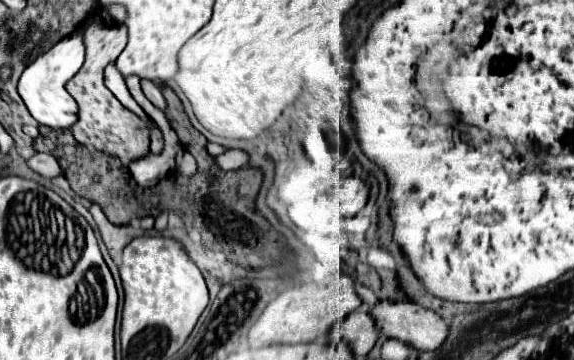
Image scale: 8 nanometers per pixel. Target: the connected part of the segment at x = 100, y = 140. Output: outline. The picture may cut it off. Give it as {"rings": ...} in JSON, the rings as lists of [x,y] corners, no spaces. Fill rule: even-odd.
{"rings":[[[111,22],[111,26],[89,24],[89,26],[85,26],[83,42],[87,46],[85,64],[81,66],[77,76],[67,82],[67,92],[79,104],[79,120],[75,122],[75,126],[71,126],[75,140],[85,146],[93,146],[101,152],[115,154],[121,158],[123,164],[129,164],[131,160],[143,158],[149,152],[149,124],[145,120],[141,120],[139,116],[135,116],[131,110],[123,108],[123,104],[119,104],[119,100],[103,84],[105,66],[111,60],[115,60],[123,52],[123,48],[127,46],[127,26],[115,24],[115,22]],[[93,40],[97,42],[95,46],[99,46],[99,48],[91,48]],[[91,50],[95,50],[95,52],[91,52]]]}

